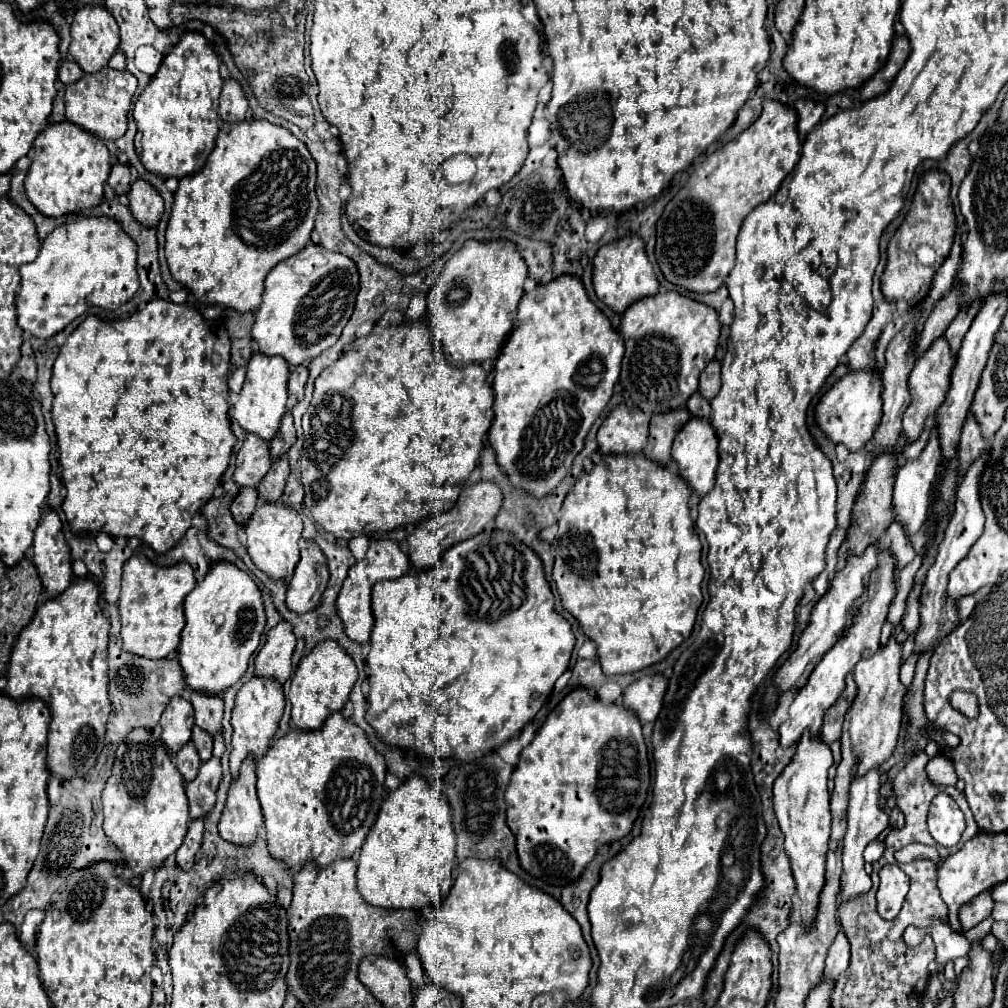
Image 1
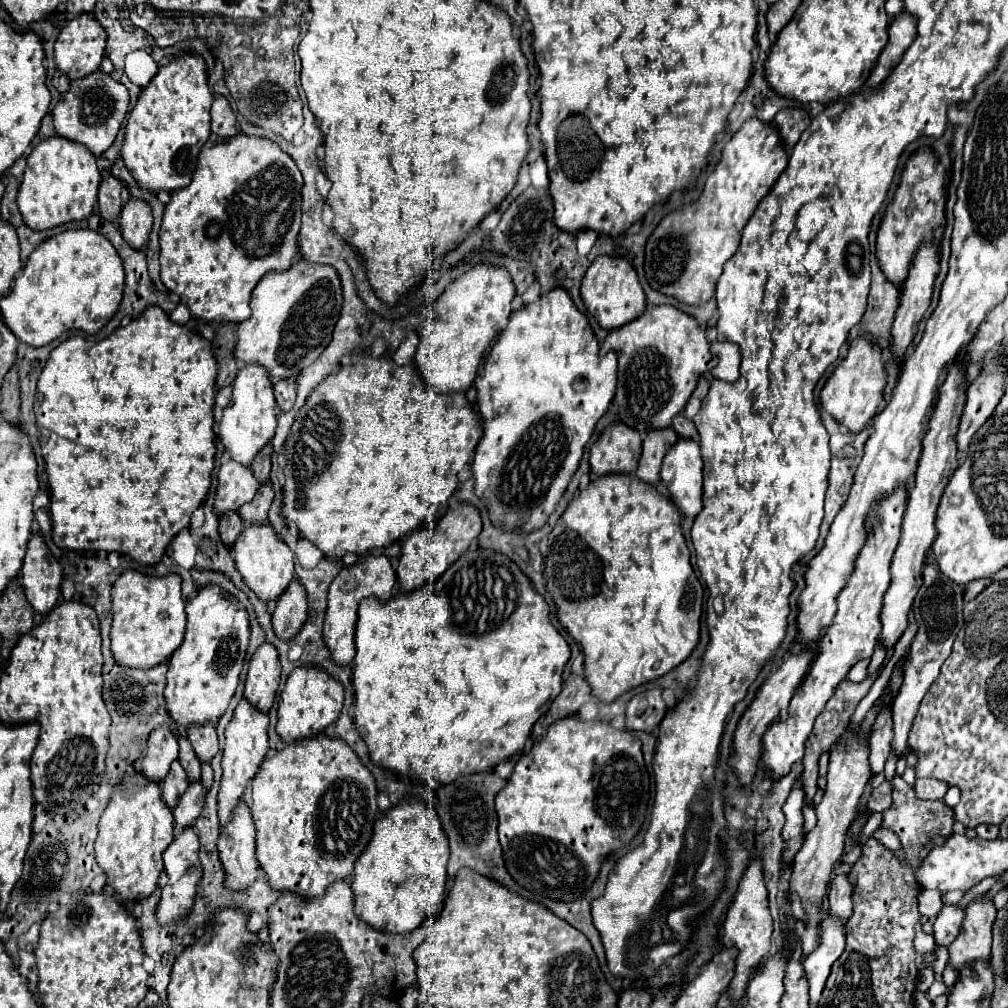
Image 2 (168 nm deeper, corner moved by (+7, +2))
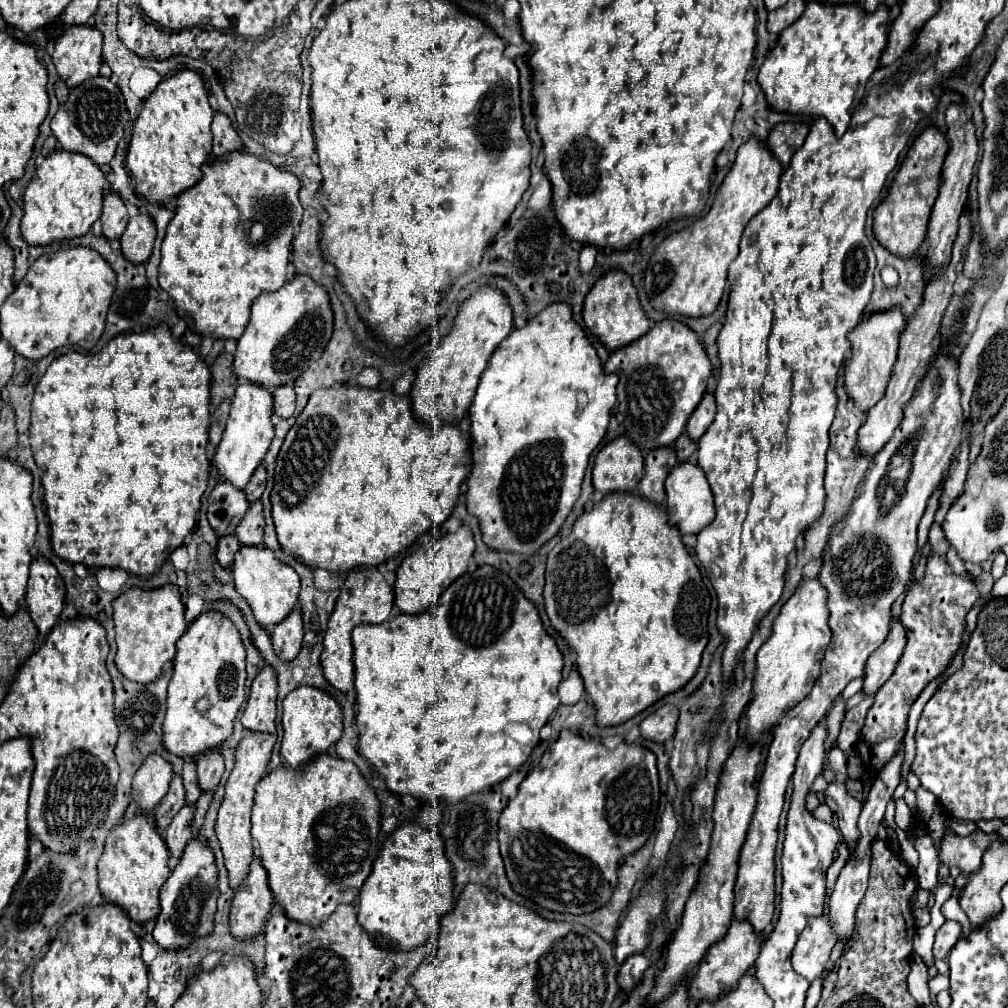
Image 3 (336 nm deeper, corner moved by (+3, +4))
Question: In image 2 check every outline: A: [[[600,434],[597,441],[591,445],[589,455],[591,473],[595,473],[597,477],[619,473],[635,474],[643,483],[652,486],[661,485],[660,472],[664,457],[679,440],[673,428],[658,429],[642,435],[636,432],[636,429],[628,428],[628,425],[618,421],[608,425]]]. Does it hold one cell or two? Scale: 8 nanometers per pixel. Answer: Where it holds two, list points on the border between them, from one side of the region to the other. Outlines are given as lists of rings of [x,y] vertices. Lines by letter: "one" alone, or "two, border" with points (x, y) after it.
A: two, border (643, 435), (640, 457), (634, 473)

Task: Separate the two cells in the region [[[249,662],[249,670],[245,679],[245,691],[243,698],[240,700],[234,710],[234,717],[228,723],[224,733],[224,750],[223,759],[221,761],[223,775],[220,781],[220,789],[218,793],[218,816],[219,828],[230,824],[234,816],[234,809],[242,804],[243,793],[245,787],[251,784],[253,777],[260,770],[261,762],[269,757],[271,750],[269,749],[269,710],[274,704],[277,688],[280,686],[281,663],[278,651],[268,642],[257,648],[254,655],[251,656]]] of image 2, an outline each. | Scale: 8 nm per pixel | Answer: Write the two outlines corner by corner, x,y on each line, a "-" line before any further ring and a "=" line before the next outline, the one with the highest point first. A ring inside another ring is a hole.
268,642
257,648
251,656
245,679
243,698
260,713
269,713
280,686
281,663
278,651
=
242,698
234,710
234,717
228,723
224,733
224,750
223,759
221,761
223,775
220,781
220,789
218,793
218,816
219,828
230,824
234,816
234,809
242,804
243,793
245,787
251,784
253,777
260,770
261,762
269,757
271,750
269,749
269,716
260,713
259,709
253,708
253,705

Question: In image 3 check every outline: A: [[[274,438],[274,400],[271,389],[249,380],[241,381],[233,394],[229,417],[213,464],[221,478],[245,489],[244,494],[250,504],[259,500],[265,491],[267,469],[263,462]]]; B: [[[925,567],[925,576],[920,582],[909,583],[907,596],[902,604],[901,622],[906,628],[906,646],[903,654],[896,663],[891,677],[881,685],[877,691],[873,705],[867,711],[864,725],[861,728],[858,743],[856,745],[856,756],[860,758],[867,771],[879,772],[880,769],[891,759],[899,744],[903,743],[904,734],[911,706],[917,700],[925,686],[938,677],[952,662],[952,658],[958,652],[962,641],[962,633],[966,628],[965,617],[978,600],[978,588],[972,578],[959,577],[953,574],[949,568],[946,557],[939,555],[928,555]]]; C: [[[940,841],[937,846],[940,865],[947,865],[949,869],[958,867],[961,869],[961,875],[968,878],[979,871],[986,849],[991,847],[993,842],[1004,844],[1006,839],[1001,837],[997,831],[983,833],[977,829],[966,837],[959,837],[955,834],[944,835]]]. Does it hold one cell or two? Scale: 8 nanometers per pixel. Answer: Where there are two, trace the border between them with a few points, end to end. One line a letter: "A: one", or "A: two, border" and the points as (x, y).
A: two, border (263, 463), (253, 472), (243, 487)
B: one
C: one

